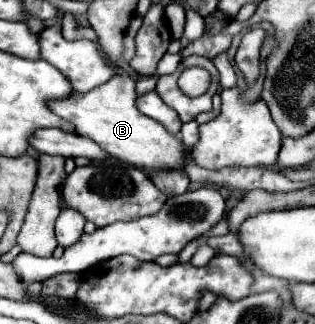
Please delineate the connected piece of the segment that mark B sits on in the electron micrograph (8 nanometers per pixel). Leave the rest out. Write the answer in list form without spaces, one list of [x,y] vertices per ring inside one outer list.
[[[115,75],[107,83],[91,89],[89,93],[71,93],[63,99],[53,99],[47,107],[69,121],[75,127],[75,133],[89,137],[111,157],[125,163],[133,163],[141,169],[175,169],[185,165],[185,145],[171,133],[163,129],[155,119],[139,113],[135,93],[135,81],[129,75]]]

